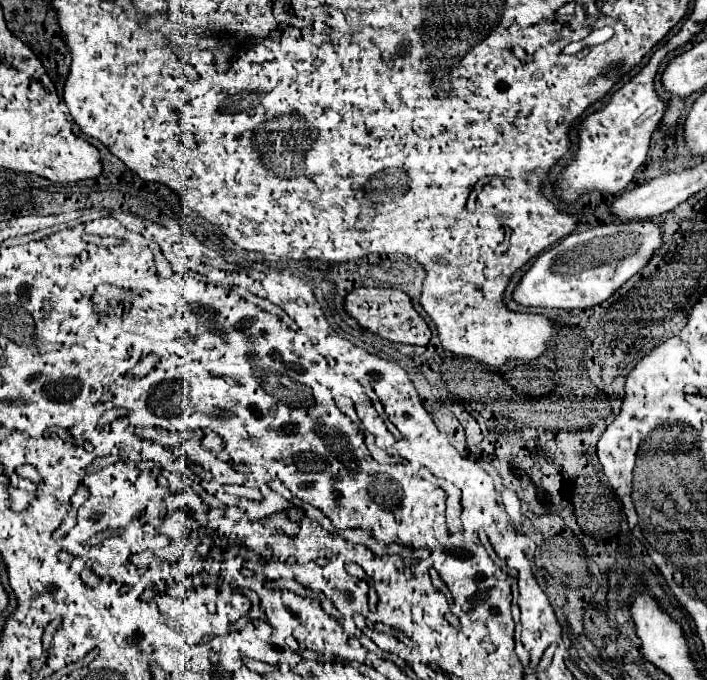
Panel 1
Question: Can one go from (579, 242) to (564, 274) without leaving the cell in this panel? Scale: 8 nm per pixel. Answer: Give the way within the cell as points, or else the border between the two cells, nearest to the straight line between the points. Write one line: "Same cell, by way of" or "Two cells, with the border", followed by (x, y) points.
Same cell, by way of (574, 260)

